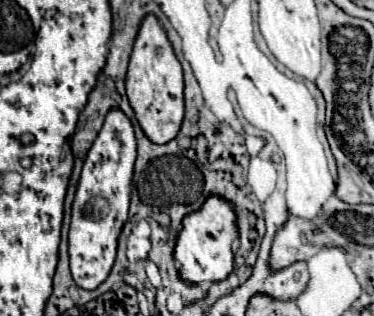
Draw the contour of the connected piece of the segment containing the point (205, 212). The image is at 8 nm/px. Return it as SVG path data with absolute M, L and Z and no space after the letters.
M209 195L205 203L197 209L191 211L183 217L181 221L181 231L177 235L175 243L175 261L179 265L179 277L185 283L197 285L197 283L219 283L225 281L231 271L233 271L233 245L239 239L239 229L237 229L237 215L235 207L231 201L219 195Z

